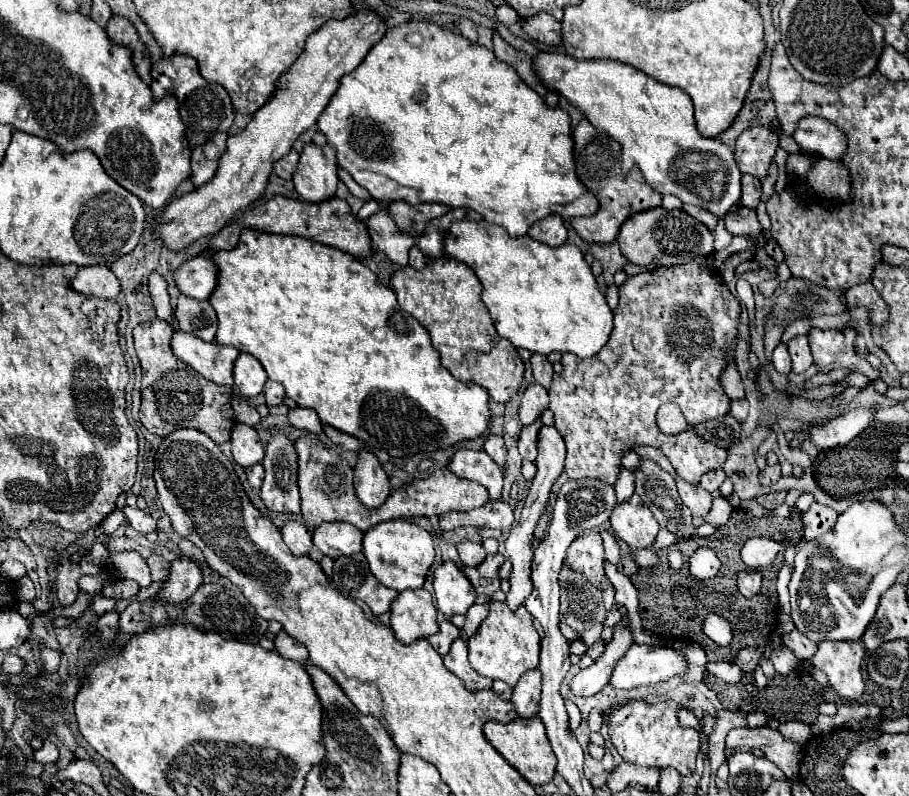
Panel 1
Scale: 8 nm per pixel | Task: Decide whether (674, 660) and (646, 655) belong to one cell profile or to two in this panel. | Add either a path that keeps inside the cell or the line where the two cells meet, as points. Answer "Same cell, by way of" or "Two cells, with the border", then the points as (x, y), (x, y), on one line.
Same cell, by way of (660, 658)

